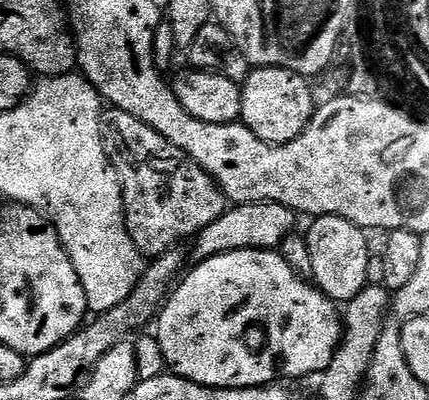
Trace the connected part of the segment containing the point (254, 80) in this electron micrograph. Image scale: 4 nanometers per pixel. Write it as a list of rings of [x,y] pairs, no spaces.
[[[255,68],[248,71],[243,81],[243,111],[241,123],[253,130],[266,144],[288,144],[298,138],[309,126],[316,110],[317,99],[311,93],[308,77],[298,76],[284,68]]]

